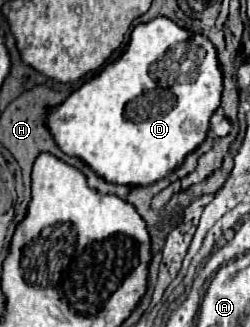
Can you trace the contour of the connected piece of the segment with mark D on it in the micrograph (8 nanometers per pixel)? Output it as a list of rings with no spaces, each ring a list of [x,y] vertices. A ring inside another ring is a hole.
[[[158,16],[148,24],[138,24],[124,54],[98,76],[84,82],[58,108],[50,110],[46,124],[64,154],[82,158],[104,180],[126,186],[148,186],[172,174],[206,140],[210,118],[220,106],[222,90],[222,70],[214,44],[206,36],[188,32],[170,18]]]

